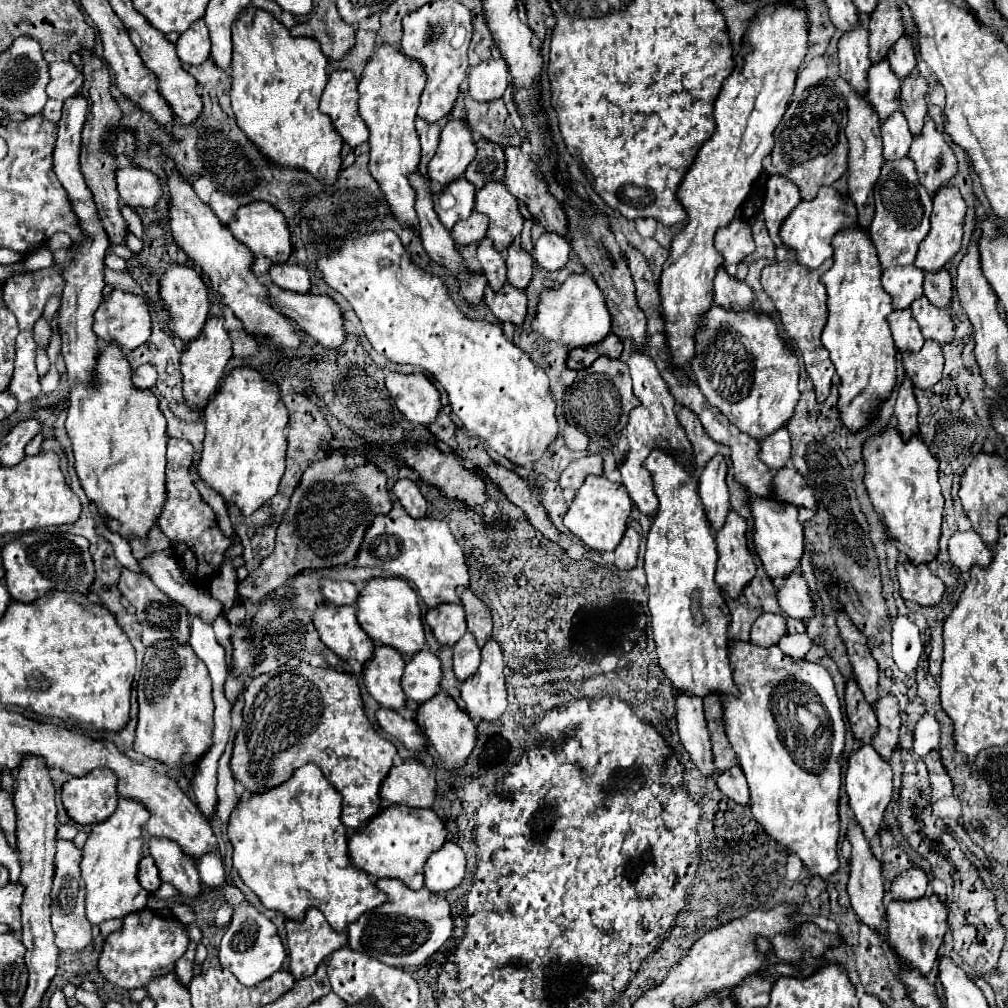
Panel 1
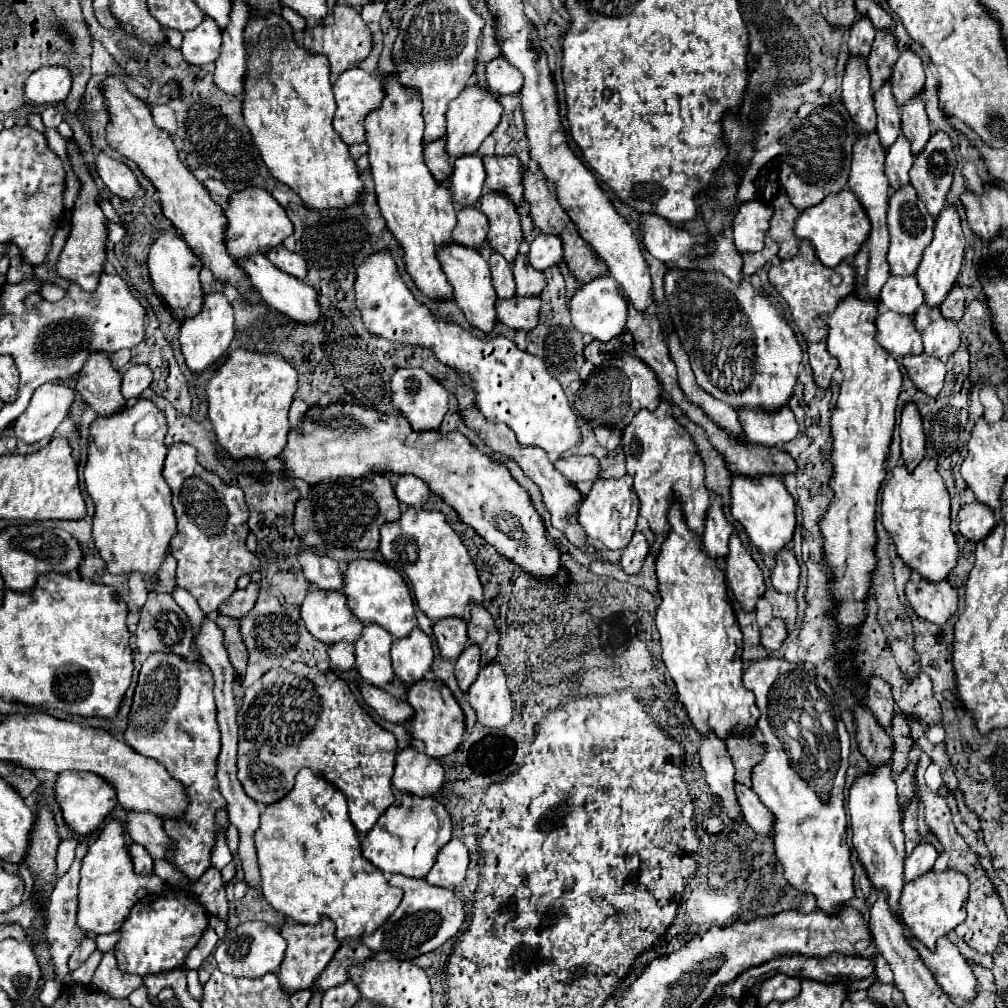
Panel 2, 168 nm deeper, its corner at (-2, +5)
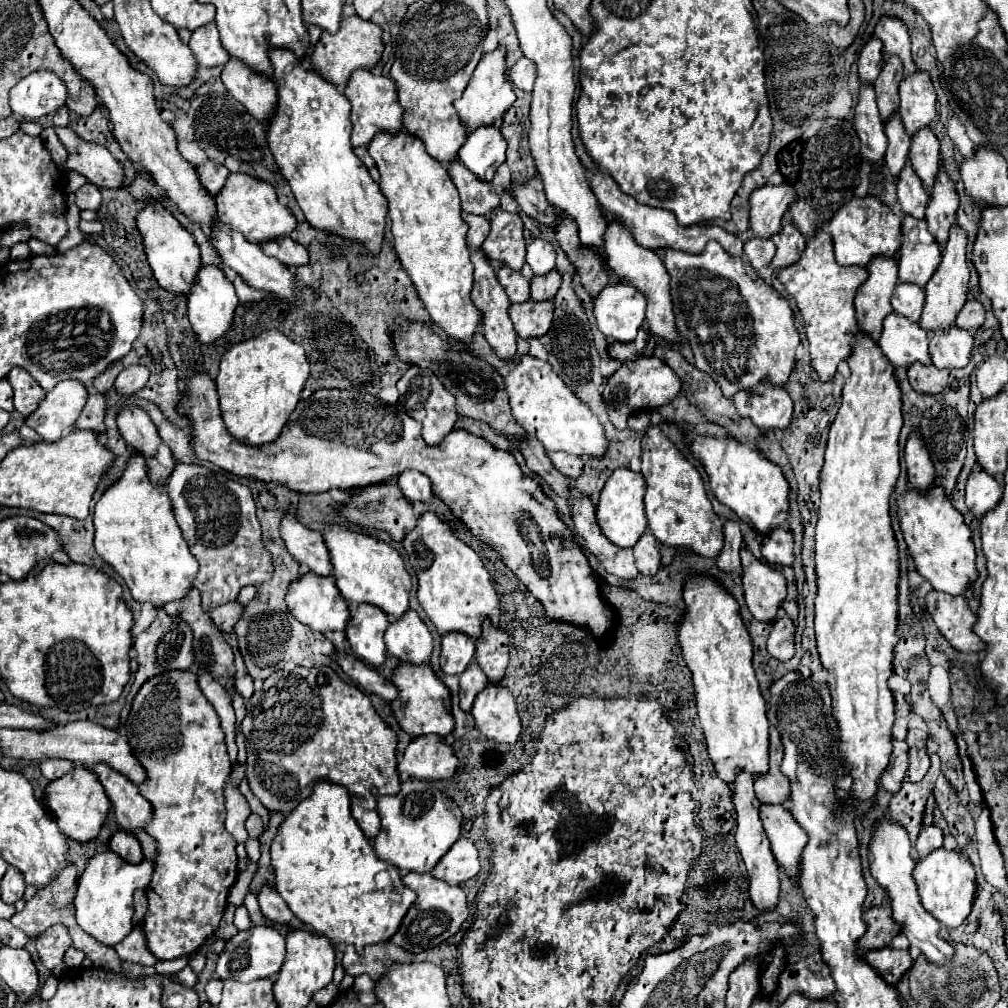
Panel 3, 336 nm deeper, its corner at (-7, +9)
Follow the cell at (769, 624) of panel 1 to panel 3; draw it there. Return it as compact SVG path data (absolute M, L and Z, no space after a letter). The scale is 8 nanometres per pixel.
M788 616L774 622L768 638L768 652L778 660L790 660L796 654L794 634L796 634L796 628Z

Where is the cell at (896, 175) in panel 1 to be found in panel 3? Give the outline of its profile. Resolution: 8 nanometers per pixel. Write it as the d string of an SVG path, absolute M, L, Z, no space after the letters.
M904 216L902 248L898 258L898 276L902 282L924 288L942 262L942 250L928 232L926 220Z

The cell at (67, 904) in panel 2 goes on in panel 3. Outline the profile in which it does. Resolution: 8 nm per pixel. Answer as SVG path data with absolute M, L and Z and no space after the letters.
M50 926L50 930L44 930L38 938L36 938L36 952L42 960L42 964L52 970L56 964L62 962L66 948L70 946L70 936L68 930L64 926Z

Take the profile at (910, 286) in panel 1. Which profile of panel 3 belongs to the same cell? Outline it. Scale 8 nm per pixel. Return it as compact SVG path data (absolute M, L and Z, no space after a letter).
M898 284L892 294L892 308L896 314L902 314L914 322L920 320L924 306L924 290L914 284Z

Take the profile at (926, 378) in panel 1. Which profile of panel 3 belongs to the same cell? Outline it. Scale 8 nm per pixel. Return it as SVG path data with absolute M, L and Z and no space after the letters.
M918 362L908 368L908 382L920 394L940 394L948 384L948 370L936 366L920 366Z

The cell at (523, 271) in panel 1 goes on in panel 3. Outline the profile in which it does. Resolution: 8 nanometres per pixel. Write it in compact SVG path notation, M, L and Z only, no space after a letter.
M550 270L546 276L534 276L532 278L532 300L536 302L544 302L544 300L552 300L554 294L558 292L558 286L562 284L562 276L558 274L558 270Z

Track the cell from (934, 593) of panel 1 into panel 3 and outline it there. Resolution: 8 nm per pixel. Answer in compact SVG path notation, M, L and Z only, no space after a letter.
M932 590L926 596L926 604L934 624L956 650L970 654L970 652L980 652L986 648L972 630L976 622L976 614L970 610L964 596L954 598L950 594Z

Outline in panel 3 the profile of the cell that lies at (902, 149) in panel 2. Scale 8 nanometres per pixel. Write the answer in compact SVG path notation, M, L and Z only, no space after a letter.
M906 166L900 172L900 178L896 180L898 184L898 202L904 214L922 220L926 216L926 206L928 206L928 196L922 188L922 182L914 174L912 166Z

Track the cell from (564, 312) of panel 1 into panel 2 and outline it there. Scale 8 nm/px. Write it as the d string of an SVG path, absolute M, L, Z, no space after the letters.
M603 274L593 278L591 282L583 284L569 300L569 310L571 310L571 322L581 334L589 334L593 340L599 342L609 342L611 338L619 336L625 330L625 320L627 320L627 304L625 296L619 288L619 284L611 278L611 274Z

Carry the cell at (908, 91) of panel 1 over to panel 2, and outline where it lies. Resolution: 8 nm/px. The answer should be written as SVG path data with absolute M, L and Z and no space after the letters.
M919 94L901 108L901 132L911 140L913 154L925 148L931 136L931 124L925 112L925 100Z

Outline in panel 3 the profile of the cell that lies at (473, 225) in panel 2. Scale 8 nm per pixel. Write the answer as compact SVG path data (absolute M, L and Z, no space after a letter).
M466 212L462 214L462 218L464 218L464 222L470 226L470 230L468 230L468 246L470 246L472 250L480 248L482 242L486 240L488 232L490 232L490 222L488 222L488 218L486 218L486 216L466 214Z

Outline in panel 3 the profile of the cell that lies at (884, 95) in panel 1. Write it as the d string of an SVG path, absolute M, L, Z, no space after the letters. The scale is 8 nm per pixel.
M898 114L890 116L890 122L884 126L888 136L888 150L886 150L886 168L888 172L898 178L902 166L908 164L908 150L910 150L910 138L904 132L902 120Z

